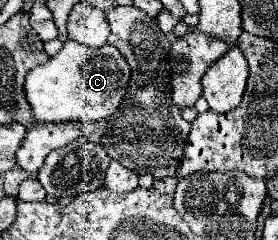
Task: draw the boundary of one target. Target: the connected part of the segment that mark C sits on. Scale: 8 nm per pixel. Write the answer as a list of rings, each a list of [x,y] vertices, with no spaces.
[[[67,41],[63,49],[41,67],[33,67],[25,77],[25,95],[35,121],[101,121],[107,119],[127,93],[131,69],[115,47],[103,45],[99,49],[83,47],[77,41]]]

